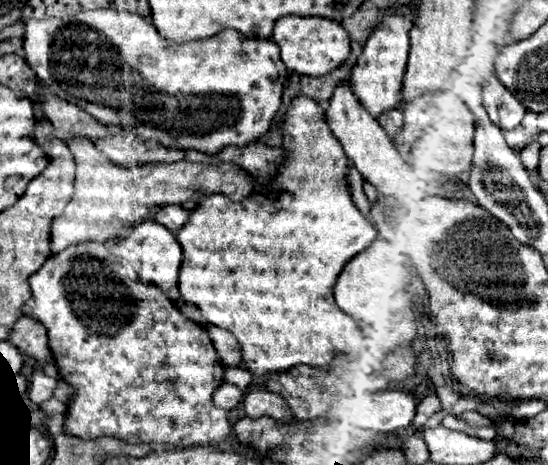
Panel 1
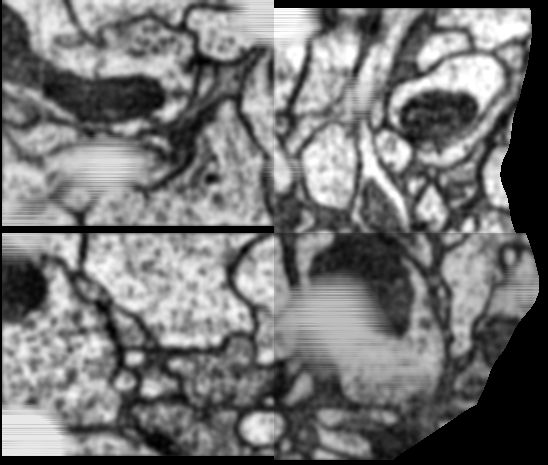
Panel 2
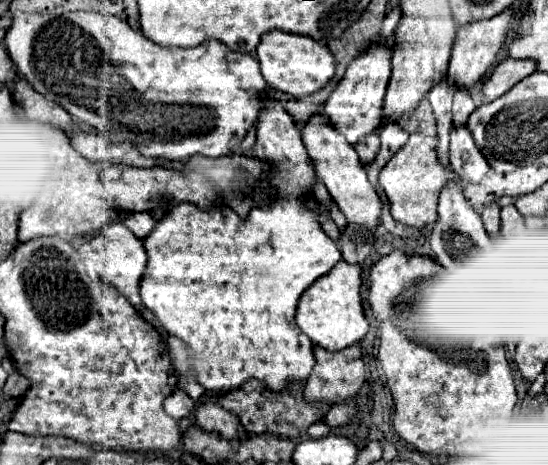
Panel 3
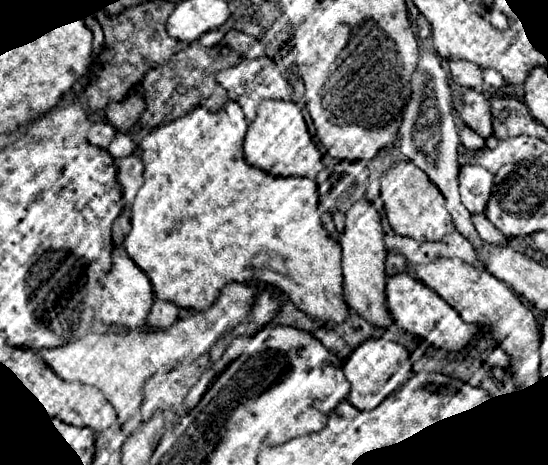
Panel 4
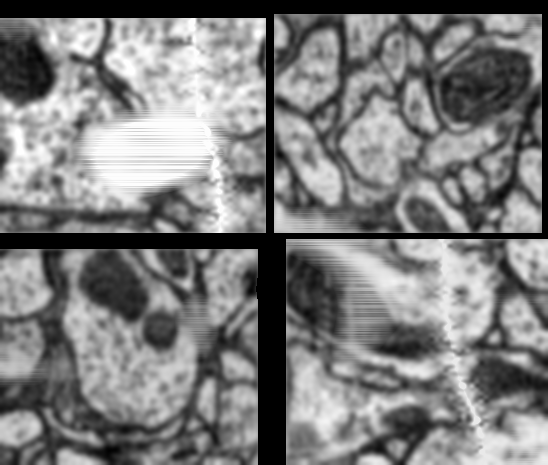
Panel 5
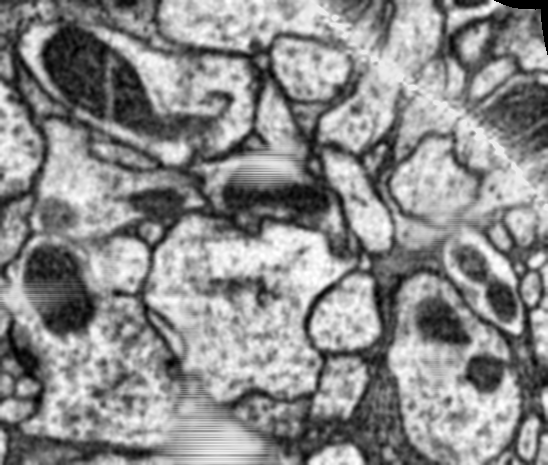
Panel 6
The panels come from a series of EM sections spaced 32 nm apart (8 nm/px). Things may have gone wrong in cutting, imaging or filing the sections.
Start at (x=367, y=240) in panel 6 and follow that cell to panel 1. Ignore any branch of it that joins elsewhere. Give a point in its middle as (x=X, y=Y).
(x=363, y=138)

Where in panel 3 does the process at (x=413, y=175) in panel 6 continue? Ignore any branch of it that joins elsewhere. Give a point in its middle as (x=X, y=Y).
(x=412, y=180)

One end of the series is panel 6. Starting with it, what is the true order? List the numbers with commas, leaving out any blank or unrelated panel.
6, 5, 3, 1, 4, 2

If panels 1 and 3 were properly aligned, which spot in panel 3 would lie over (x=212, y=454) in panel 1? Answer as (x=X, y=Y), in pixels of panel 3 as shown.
(x=158, y=461)

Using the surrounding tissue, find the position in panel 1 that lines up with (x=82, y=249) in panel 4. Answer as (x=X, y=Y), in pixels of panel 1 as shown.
(x=144, y=315)

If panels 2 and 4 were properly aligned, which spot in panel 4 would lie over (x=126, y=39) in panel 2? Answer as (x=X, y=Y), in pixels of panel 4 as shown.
(x=290, y=421)

